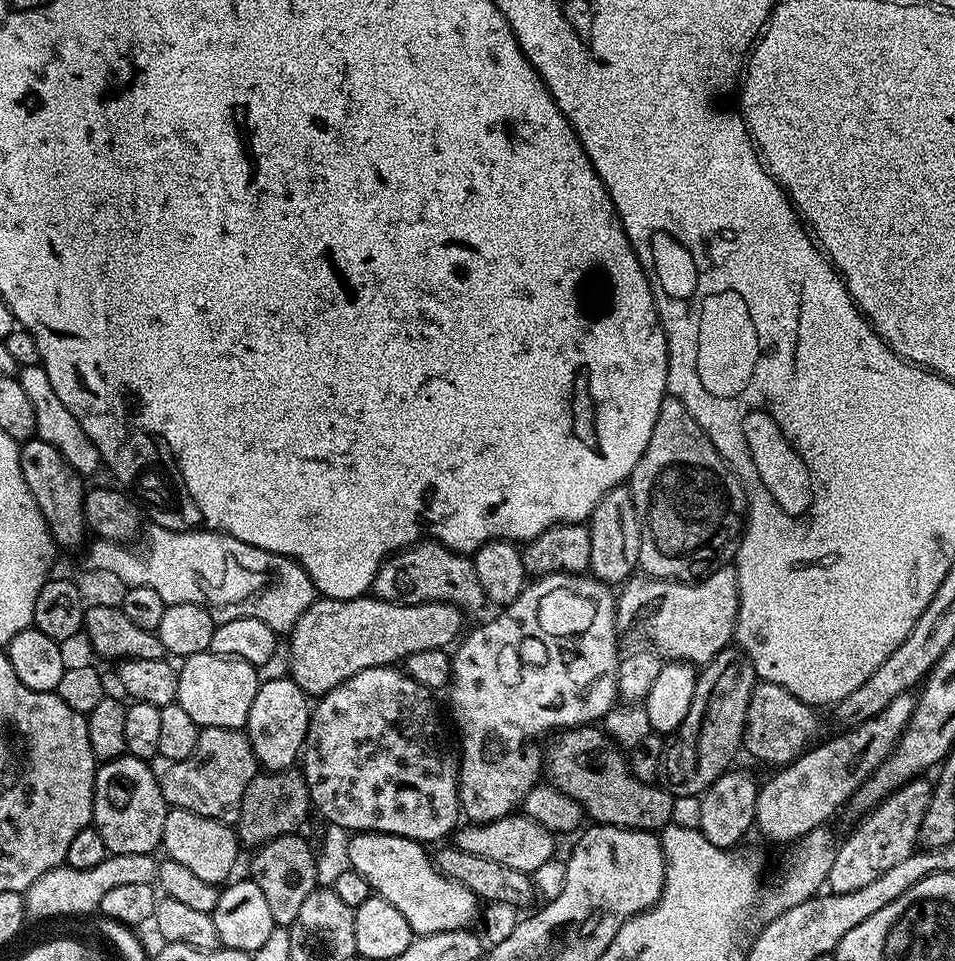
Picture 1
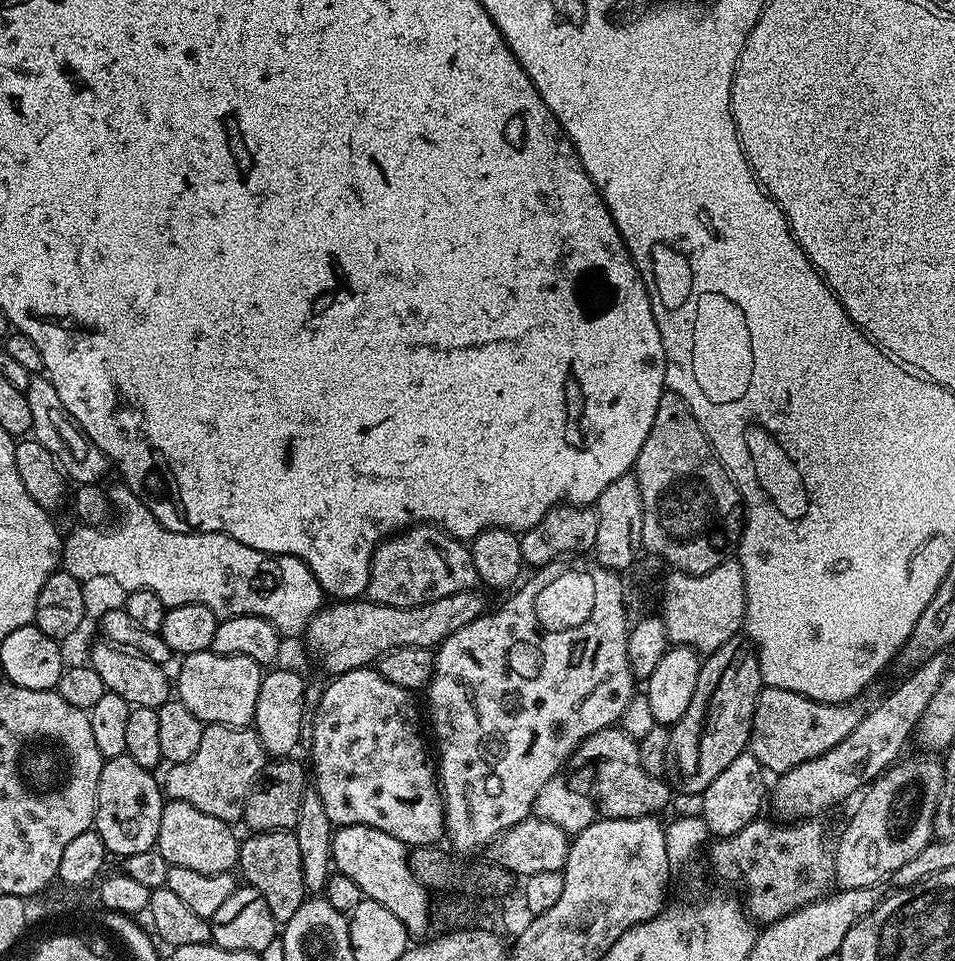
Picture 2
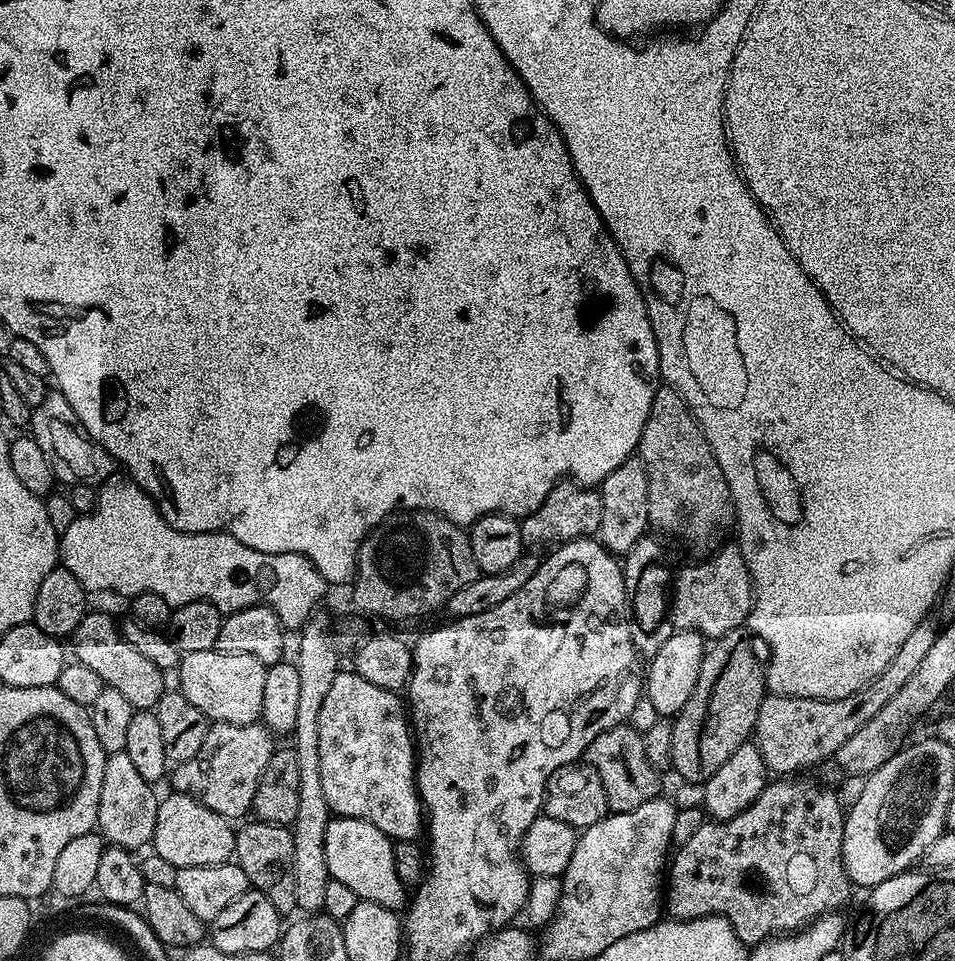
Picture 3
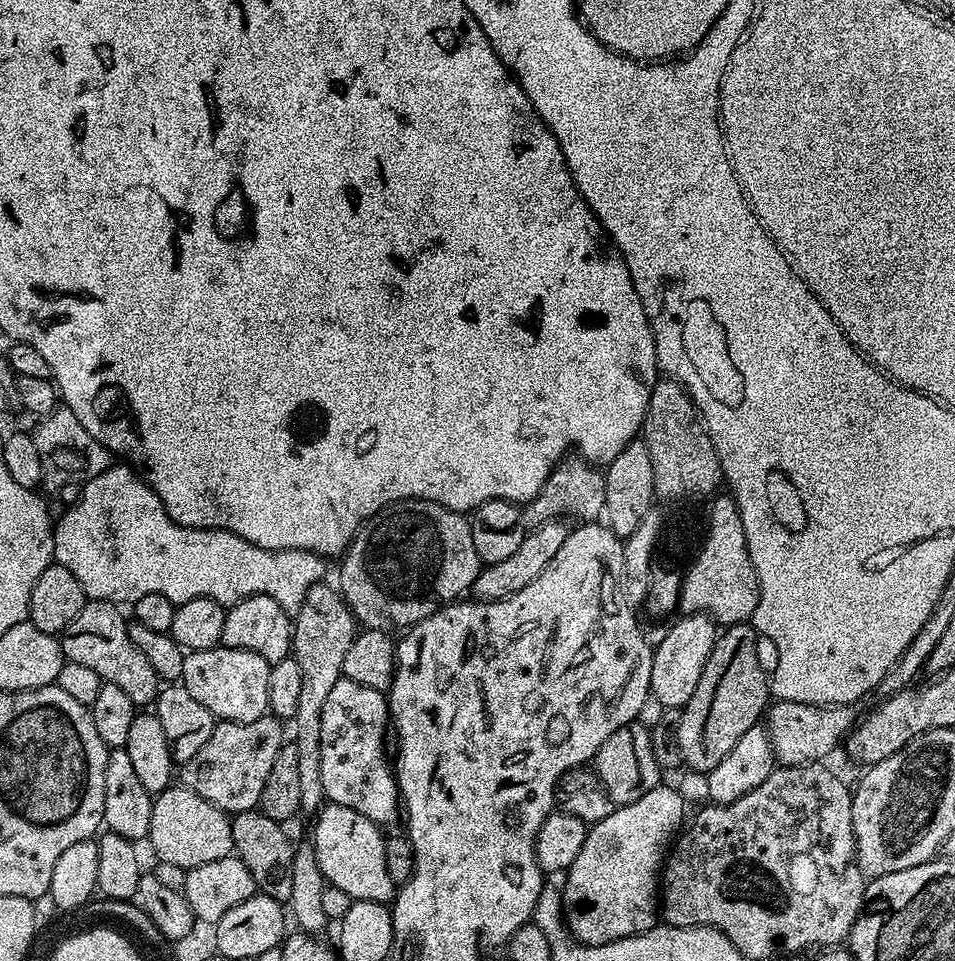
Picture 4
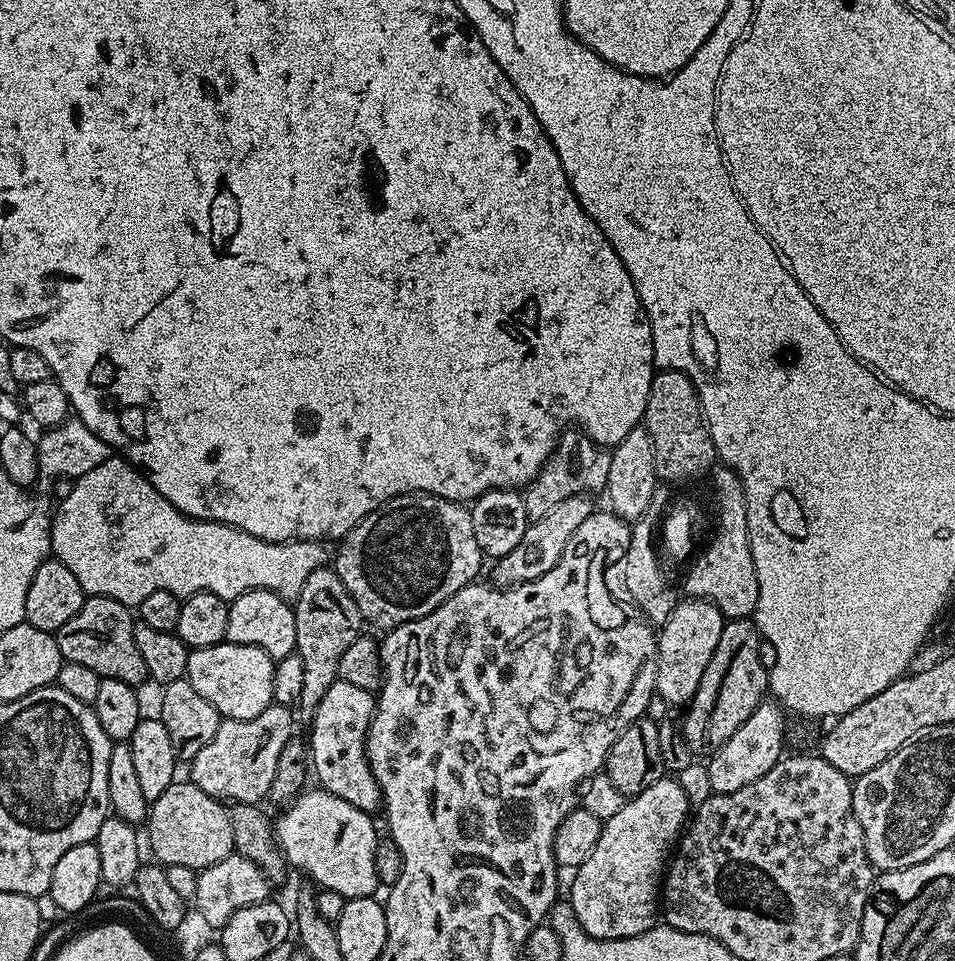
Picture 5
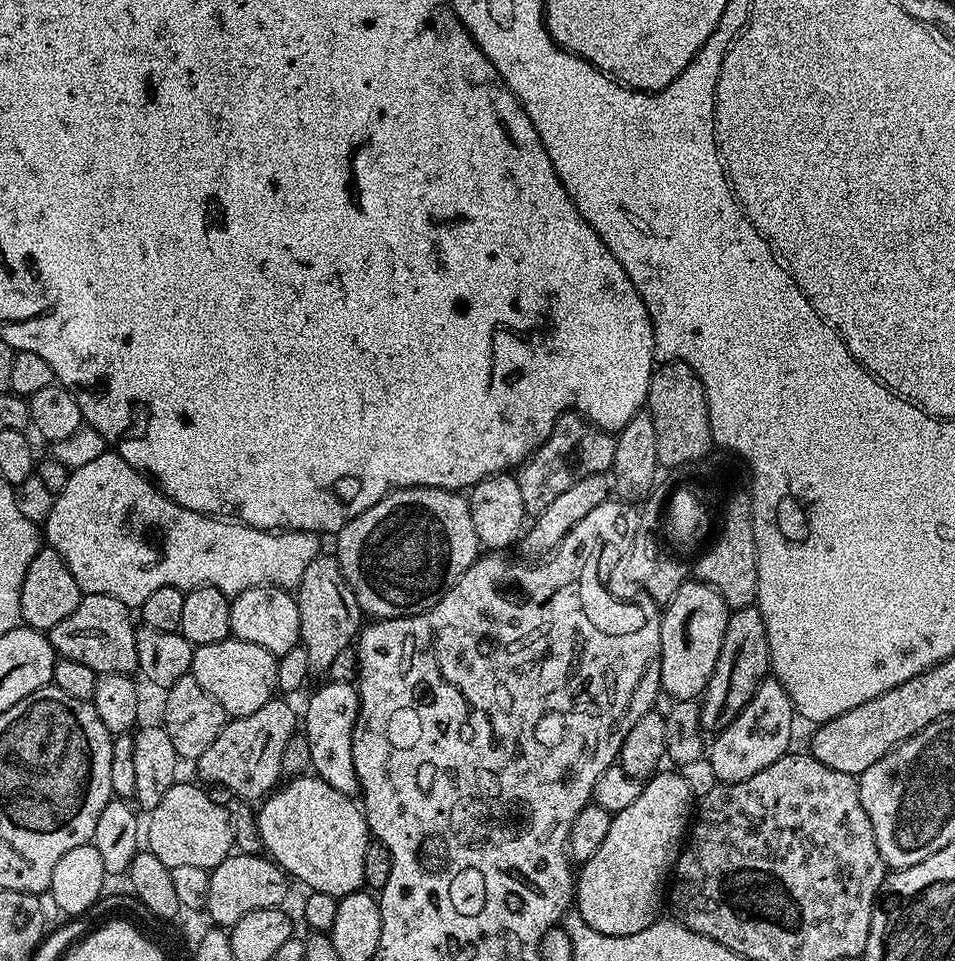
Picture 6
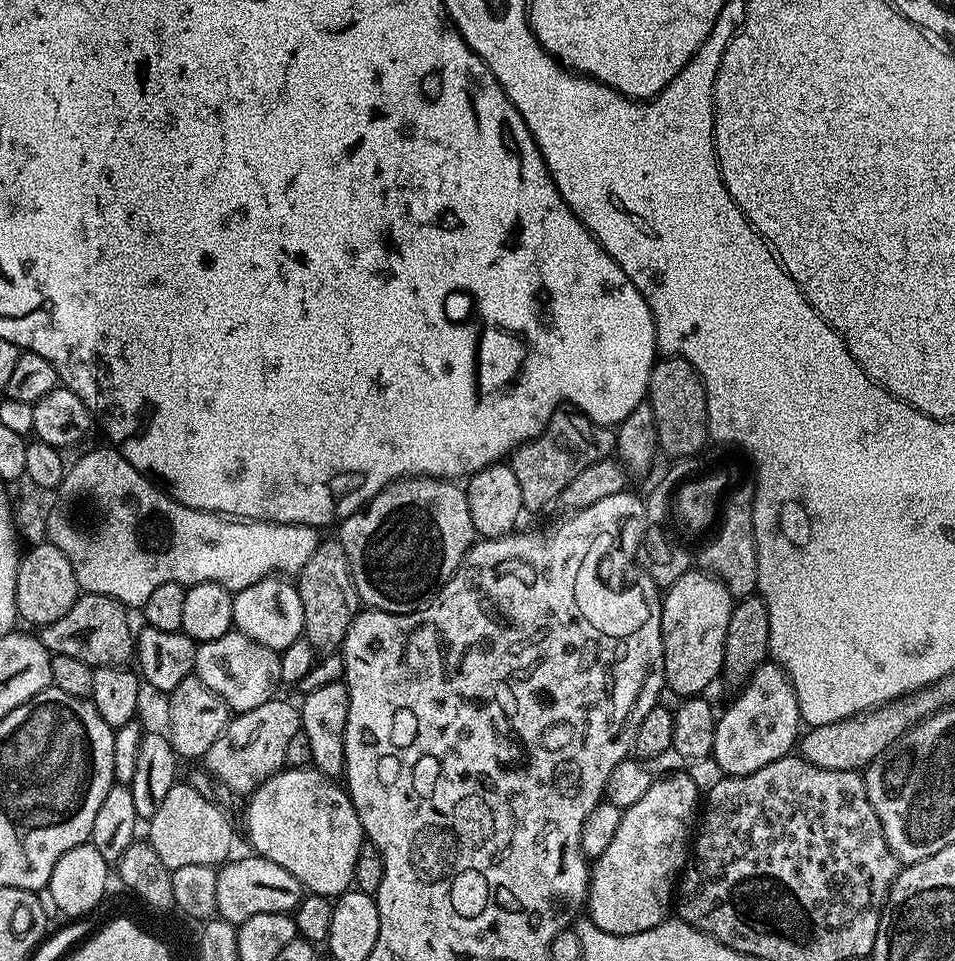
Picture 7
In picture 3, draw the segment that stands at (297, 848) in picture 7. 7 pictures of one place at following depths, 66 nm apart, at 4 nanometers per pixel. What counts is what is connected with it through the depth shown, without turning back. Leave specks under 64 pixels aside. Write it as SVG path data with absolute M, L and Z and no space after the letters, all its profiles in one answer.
M342 816L329 819L326 826L326 866L329 877L346 882L359 899L378 902L378 906L393 910L405 907L406 886L394 868L393 841L370 822Z

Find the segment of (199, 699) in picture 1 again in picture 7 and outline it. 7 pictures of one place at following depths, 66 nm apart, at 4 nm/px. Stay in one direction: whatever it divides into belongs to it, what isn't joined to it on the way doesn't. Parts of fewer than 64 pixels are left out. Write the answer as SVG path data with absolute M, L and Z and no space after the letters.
M235 630L222 634L222 638L205 640L197 647L194 674L221 696L236 714L254 710L254 706L262 706L273 699L277 695L276 687L282 684L278 653Z

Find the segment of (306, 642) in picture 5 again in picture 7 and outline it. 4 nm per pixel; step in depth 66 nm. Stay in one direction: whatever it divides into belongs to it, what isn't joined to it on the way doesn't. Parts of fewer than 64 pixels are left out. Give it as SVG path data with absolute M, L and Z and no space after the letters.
M339 538L321 539L320 545L310 554L310 562L298 574L298 585L300 597L302 598L302 614L304 615L304 636L318 650L336 650L344 643L344 635L350 626L353 616L361 607L360 596L354 586L354 578L350 570L346 550Z

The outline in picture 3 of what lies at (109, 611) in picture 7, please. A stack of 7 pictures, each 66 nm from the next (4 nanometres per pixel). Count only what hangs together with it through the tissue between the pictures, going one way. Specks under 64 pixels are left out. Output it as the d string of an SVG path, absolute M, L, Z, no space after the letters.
M85 611L82 622L78 622L76 631L70 637L70 652L74 655L75 663L90 666L102 682L114 690L119 690L136 710L155 709L158 698L166 690L165 673L146 654L138 654L130 642L126 642L123 631L104 612Z

